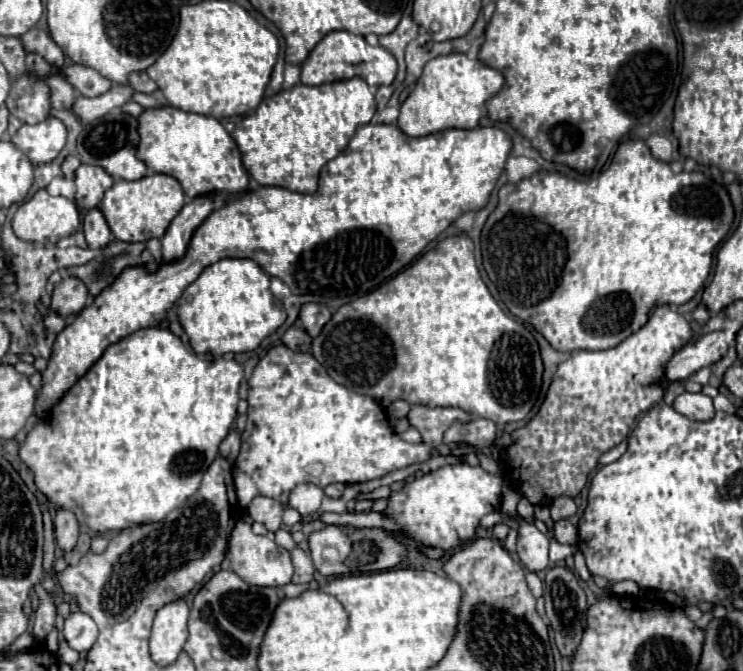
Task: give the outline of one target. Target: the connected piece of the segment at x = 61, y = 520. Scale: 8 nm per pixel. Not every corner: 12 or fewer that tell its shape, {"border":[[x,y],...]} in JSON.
{"border":[[66,509],[56,511],[54,533],[62,551],[78,541],[78,521]]}

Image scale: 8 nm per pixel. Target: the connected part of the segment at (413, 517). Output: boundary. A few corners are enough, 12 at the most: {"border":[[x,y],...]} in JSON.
{"border":[[446,465],[392,491],[406,539],[456,549],[500,511],[502,479]]}

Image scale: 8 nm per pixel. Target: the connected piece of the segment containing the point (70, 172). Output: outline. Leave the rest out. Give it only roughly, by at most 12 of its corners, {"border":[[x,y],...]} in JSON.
{"border":[[68,155],[62,163],[64,177],[74,179],[80,165],[76,155]]}

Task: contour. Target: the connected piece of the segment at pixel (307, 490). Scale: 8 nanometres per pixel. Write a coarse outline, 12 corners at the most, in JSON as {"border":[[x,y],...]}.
{"border":[[304,483],[290,493],[290,507],[302,515],[318,511],[324,491]]}

